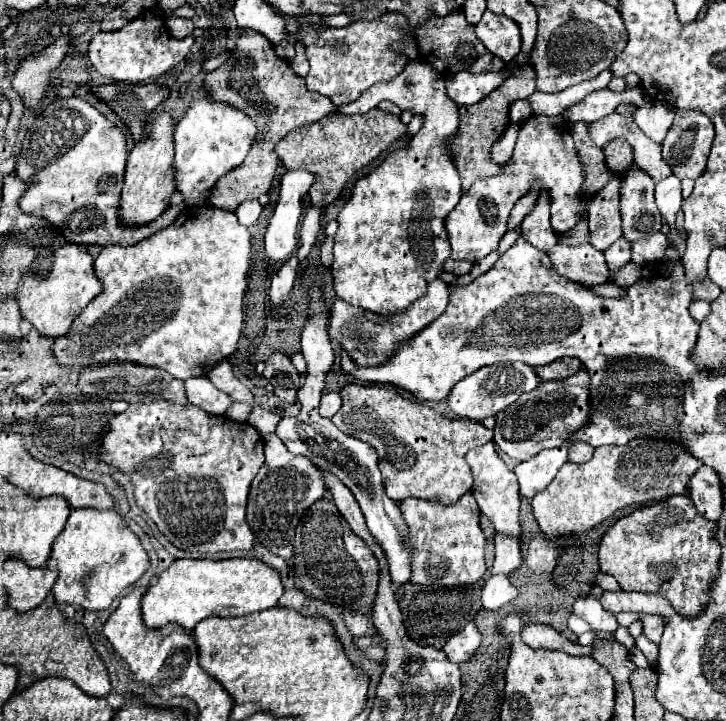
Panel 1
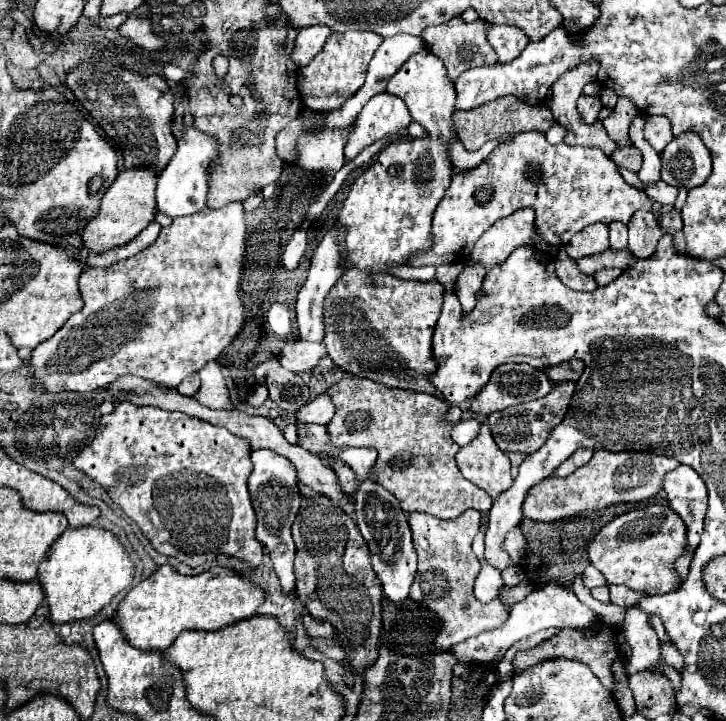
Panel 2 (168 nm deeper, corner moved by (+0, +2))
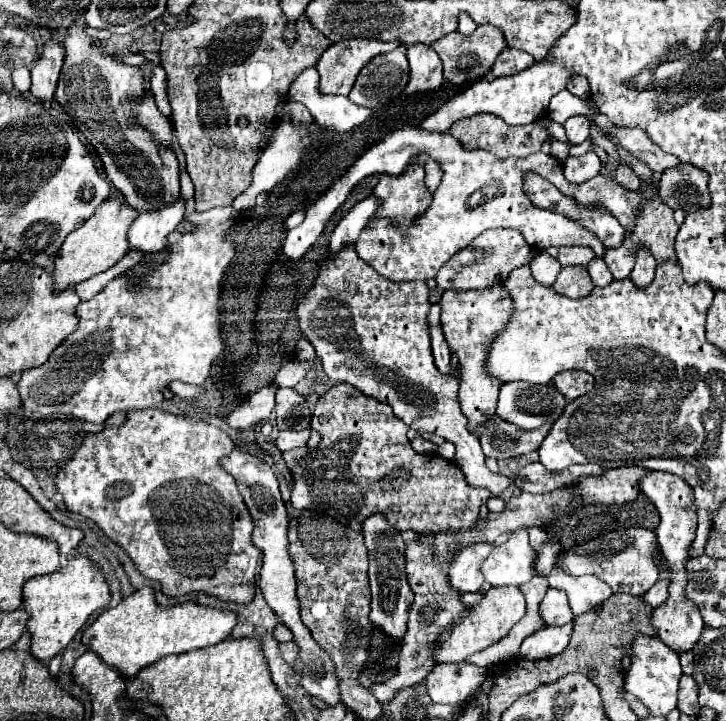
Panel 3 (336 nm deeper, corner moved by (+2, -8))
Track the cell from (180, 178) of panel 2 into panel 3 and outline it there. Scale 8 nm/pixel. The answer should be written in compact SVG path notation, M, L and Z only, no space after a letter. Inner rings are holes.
M178 196L174 202L168 202L164 208L142 212L134 226L130 226L128 242L134 250L142 250L144 254L154 254L164 250L168 244L166 236L176 230L180 220L186 214L186 200Z

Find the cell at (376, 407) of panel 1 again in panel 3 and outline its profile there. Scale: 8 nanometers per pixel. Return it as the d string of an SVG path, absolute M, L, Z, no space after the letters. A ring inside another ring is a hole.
M336 384L326 394L322 394L314 406L312 428L322 436L320 444L306 452L304 448L294 448L284 454L288 470L294 476L292 504L300 510L326 512L342 524L362 522L374 512L386 514L390 524L398 530L412 530L416 534L436 534L436 532L456 532L474 526L478 520L480 506L490 498L488 490L474 490L466 484L462 470L452 460L438 454L418 454L406 436L408 424L394 416L392 406L376 402L374 398L362 394L350 384Z

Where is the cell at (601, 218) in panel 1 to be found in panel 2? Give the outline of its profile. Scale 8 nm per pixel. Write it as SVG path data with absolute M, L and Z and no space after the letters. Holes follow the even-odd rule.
M592 224L580 230L566 244L568 256L578 260L580 256L592 256L608 250L608 224Z

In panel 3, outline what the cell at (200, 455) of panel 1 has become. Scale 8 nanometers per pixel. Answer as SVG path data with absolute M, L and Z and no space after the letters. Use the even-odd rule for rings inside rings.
M158 408L132 410L126 412L122 426L106 426L102 432L84 436L74 458L58 472L56 488L70 510L94 520L130 554L146 578L162 582L168 596L202 590L222 600L248 604L256 590L260 550L250 542L252 516L234 478L220 464L232 450L232 438L216 426Z

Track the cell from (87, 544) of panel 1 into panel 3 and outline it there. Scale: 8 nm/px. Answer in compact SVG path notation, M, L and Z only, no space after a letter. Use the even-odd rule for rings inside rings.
M76 554L64 568L46 576L34 576L24 584L24 608L30 612L28 632L32 634L32 654L48 660L68 646L84 622L110 604L110 584L100 566L84 554Z

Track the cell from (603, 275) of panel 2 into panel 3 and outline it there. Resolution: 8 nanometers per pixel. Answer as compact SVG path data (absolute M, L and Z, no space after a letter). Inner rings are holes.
M596 258L594 262L590 262L588 272L590 272L590 278L592 278L594 286L606 286L606 284L610 284L614 280L602 258Z

